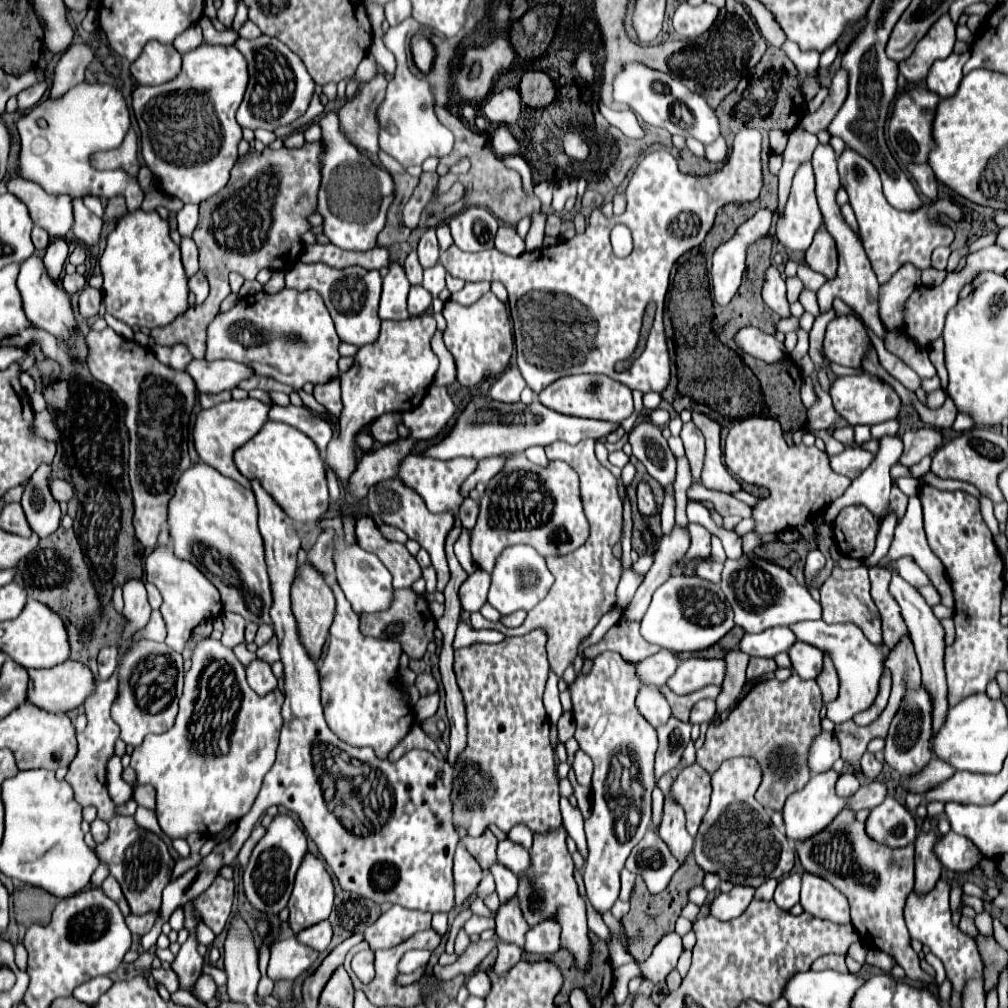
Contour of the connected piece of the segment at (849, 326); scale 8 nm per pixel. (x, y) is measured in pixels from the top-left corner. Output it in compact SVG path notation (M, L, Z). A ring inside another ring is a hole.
M841 315L829 323L823 341L827 359L851 369L861 369L871 347L873 343L859 317Z

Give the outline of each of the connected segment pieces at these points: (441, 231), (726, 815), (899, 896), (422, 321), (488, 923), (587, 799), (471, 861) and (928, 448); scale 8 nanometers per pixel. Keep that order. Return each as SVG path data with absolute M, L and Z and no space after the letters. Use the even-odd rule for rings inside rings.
M441 223L437 227L437 239L439 239L441 251L445 251L445 249L449 249L453 245L453 237L451 237L451 231L447 229L447 223Z
M735 757L727 759L711 777L713 795L707 815L695 837L695 861L703 871L717 873L721 879L731 883L743 883L759 887L767 879L781 879L793 869L793 845L787 841L785 833L777 831L771 823L769 811L755 801L755 791L761 783L761 771L755 759ZM777 839L777 849L775 849Z
M843 809L825 831L795 843L795 853L799 855L805 873L815 873L817 877L827 879L849 899L851 923L867 947L891 955L905 969L909 979L921 981L923 985L935 981L919 967L919 955L911 947L911 937L903 921L903 905L915 885L913 845L899 849L879 845L867 837L865 823L857 821L855 811Z
M429 313L409 317L405 321L383 321L377 341L359 347L359 351L353 357L351 369L341 375L343 409L339 415L339 433L327 445L325 463L329 471L335 473L345 493L351 473L355 471L357 465L355 435L365 425L375 421L375 417L389 411L403 413L415 409L423 401L425 387L429 389L433 375L439 367L439 359L431 349L433 335L435 335L435 319Z
M473 915L473 917L465 923L465 931L467 931L469 935L473 935L473 933L483 933L485 929L491 929L491 927L495 927L495 921L493 921L493 919L487 919L487 917L481 917L481 915Z
M572 768L568 774L568 780L574 788L574 796L577 799L577 806L583 818L588 819L591 816L591 787L579 785Z
M459 845L455 851L453 877L455 877L455 903L461 905L461 901L465 901L475 891L483 877L479 863L475 861L475 857L471 857L471 853L467 853L463 845Z
M921 427L917 431L907 431L903 435L903 457L917 457L921 461L927 455L933 455L935 449L943 443L943 431L935 427Z

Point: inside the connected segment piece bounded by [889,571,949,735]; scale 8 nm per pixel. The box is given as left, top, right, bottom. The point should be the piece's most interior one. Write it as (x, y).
(926, 631)

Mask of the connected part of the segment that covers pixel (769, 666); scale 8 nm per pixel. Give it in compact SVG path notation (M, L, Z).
M751 657L749 667L747 667L747 681L757 681L767 673L773 673L777 669L773 659L763 659L763 657Z

